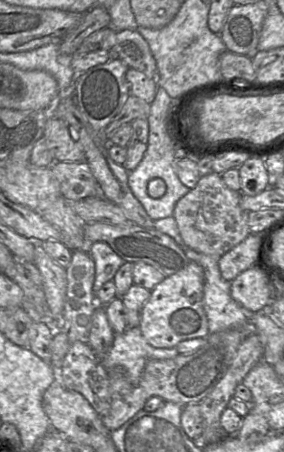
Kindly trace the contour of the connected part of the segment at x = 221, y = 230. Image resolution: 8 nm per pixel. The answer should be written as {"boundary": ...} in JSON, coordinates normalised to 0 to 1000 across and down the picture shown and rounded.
{"boundary":[[[743,381],[704,394],[694,409],[627,442],[606,480],[620,487],[637,527],[665,549],[729,564],[782,566],[849,538],[877,518],[873,469],[845,456],[852,427],[803,416],[778,385]]]}

